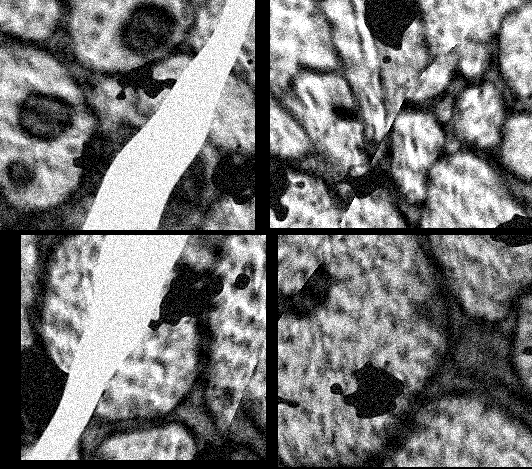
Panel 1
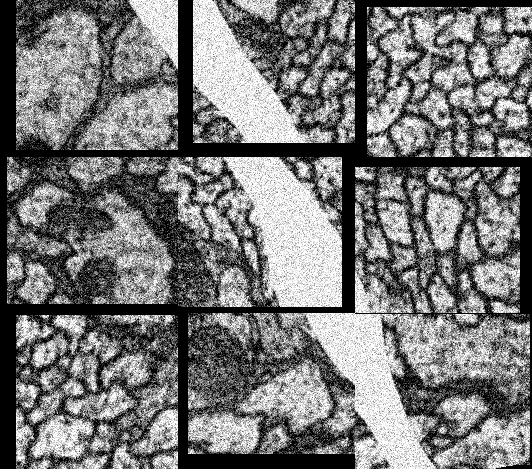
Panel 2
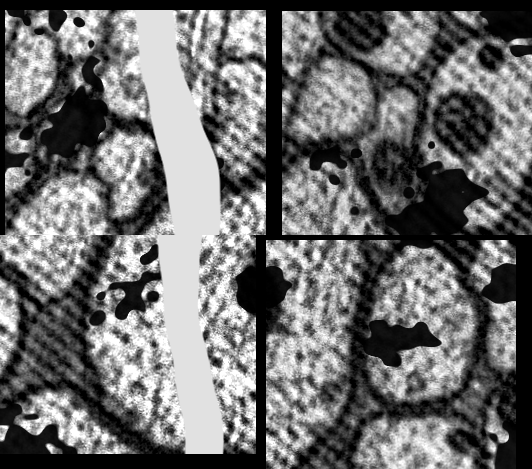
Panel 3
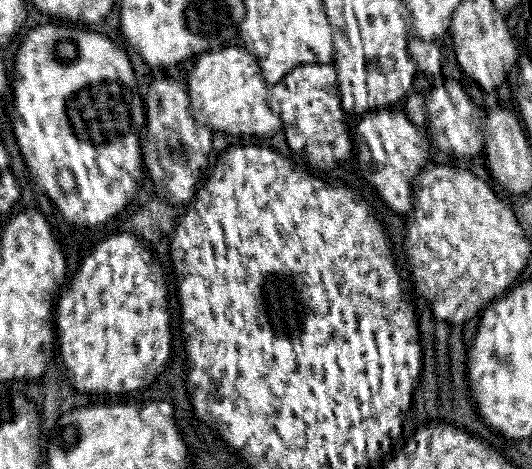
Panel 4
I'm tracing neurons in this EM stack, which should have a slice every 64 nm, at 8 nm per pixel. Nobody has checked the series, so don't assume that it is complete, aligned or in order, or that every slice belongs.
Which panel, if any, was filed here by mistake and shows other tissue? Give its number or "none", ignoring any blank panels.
2

